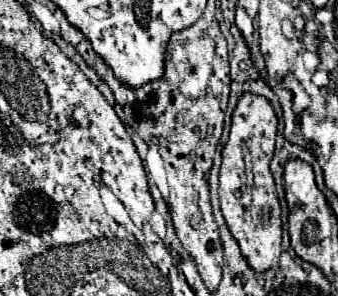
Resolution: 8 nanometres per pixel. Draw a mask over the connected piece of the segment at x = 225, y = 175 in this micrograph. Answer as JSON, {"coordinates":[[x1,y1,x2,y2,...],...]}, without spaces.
{"coordinates":[[244,94,236,110,232,114,232,128,230,138,222,150,222,166,220,166,220,208,230,232,238,242,241,253,256,272,266,272,268,268,276,266,282,254,282,218,280,218,280,202,274,188,274,178,270,172,270,160,274,156,274,142,276,142,278,118,270,102,256,94]]}

